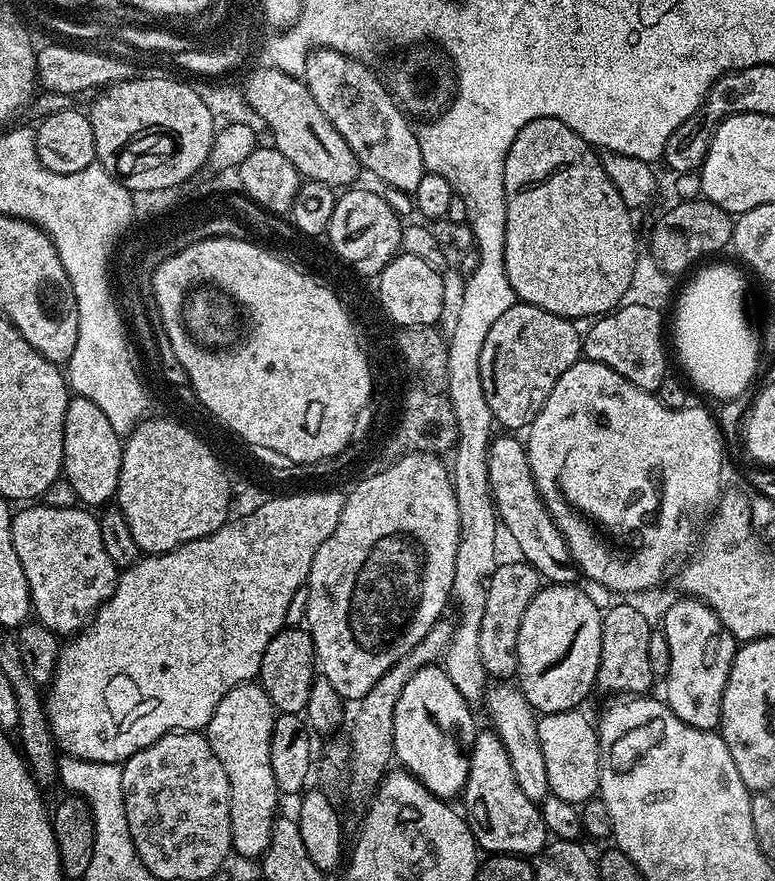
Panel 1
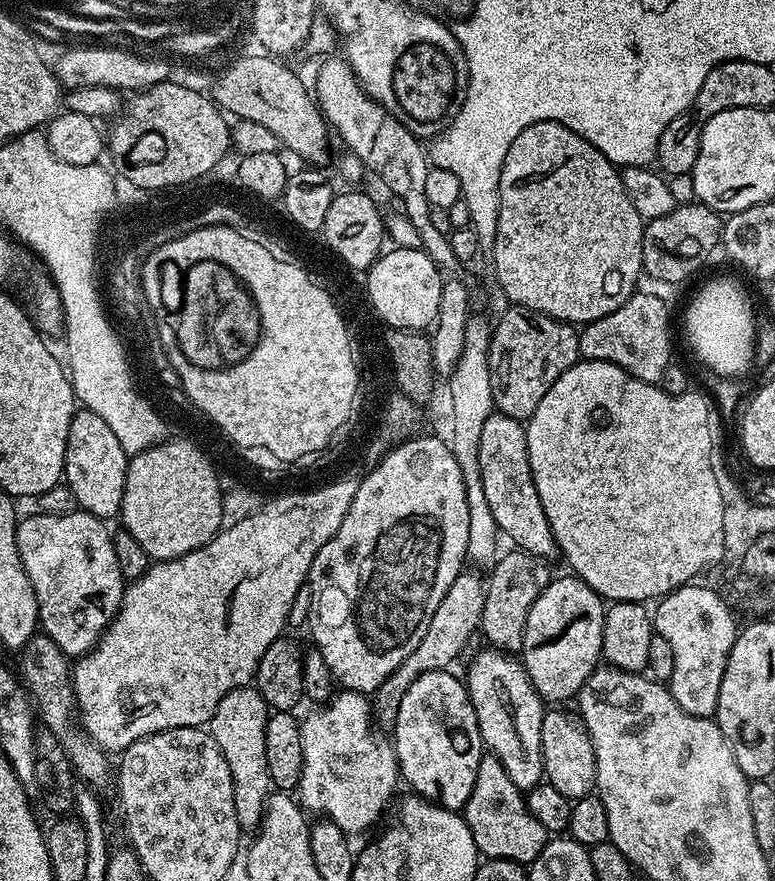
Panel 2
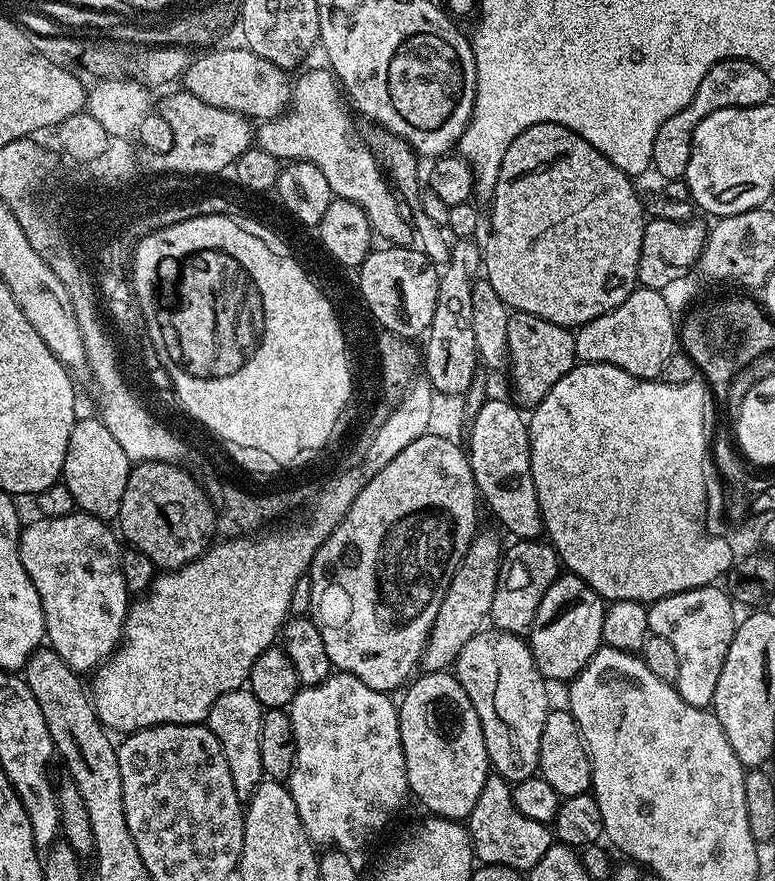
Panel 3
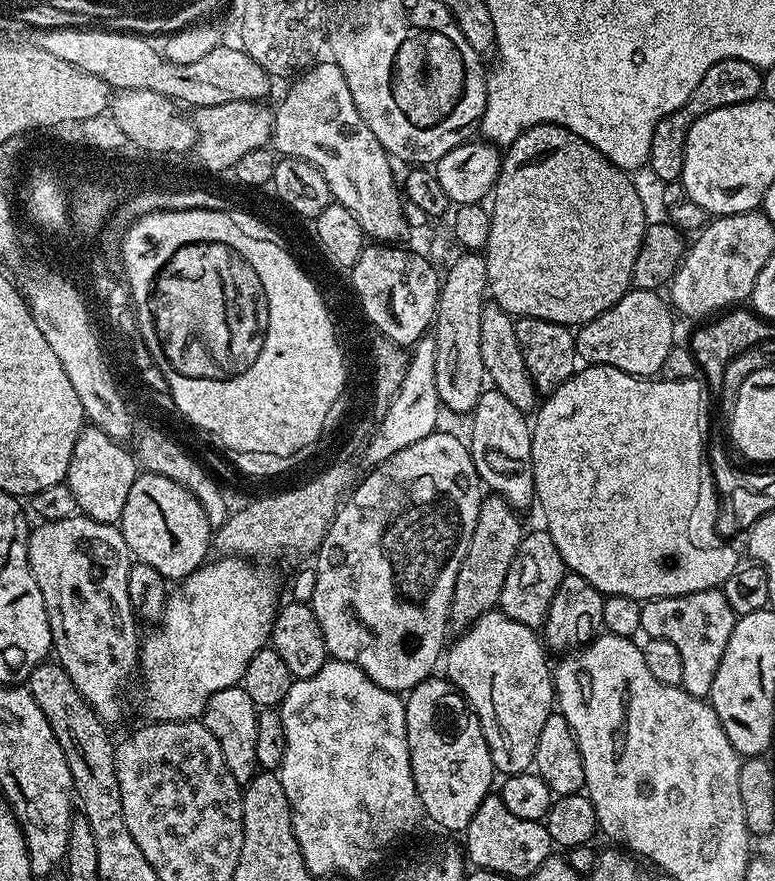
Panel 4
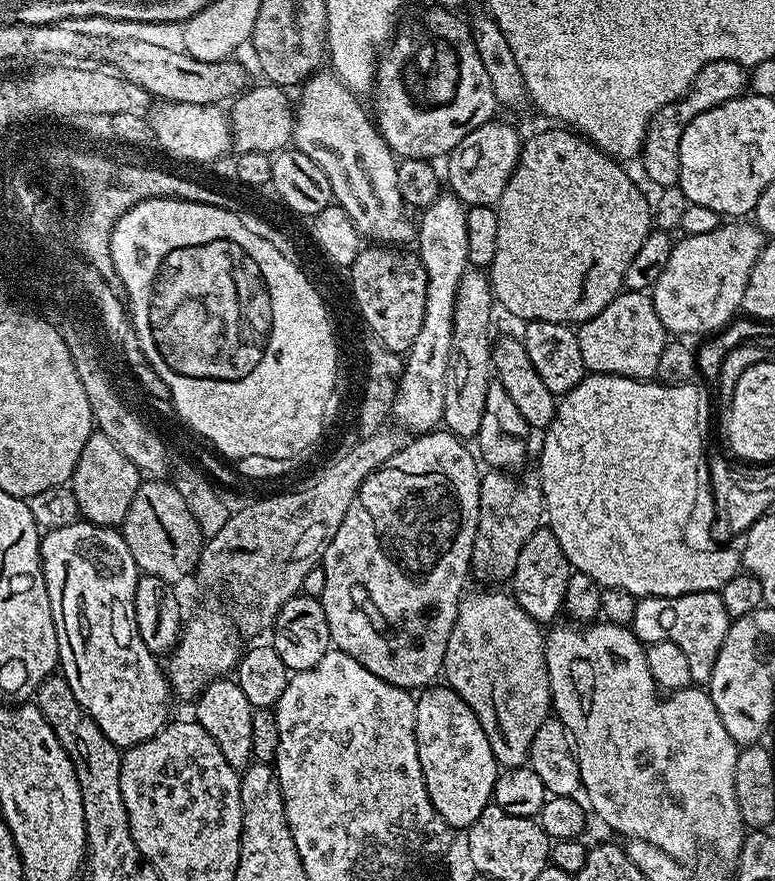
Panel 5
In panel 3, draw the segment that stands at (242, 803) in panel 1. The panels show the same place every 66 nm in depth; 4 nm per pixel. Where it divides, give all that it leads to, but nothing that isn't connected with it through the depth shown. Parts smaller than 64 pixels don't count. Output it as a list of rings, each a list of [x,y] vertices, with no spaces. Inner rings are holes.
[[[247,687],[235,688],[218,702],[210,710],[206,727],[218,738],[222,746],[222,754],[226,754],[226,766],[230,766],[230,778],[234,778],[234,790],[242,798],[247,798],[254,794],[254,790],[259,786],[260,781],[265,779],[262,770],[262,750],[258,742],[262,738],[262,718],[265,707],[254,698],[254,694]]]

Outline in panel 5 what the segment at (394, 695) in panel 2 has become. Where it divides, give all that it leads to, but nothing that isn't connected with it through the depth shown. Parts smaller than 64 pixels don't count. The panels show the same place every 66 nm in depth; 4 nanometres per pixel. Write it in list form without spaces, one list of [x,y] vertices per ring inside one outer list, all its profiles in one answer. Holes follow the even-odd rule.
[[[488,470],[480,478],[480,497],[478,498],[478,526],[474,534],[472,562],[474,576],[480,580],[507,581],[518,566],[518,554],[522,546],[541,527],[545,515],[544,495],[539,479],[535,475],[525,480],[515,480],[515,475],[503,470]]]

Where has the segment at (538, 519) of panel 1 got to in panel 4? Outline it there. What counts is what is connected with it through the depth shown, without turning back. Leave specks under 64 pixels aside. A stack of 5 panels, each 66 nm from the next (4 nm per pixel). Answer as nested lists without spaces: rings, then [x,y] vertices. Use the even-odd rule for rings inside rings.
[[[495,388],[483,390],[470,414],[473,418],[469,446],[481,483],[512,508],[523,510],[535,503],[532,468],[532,427],[527,413],[522,412]]]

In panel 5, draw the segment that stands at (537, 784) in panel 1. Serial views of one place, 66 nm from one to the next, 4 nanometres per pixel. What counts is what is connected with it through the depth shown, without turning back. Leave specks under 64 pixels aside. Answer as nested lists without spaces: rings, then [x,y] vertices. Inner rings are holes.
[[[507,591],[471,592],[461,599],[454,630],[450,630],[442,676],[443,679],[448,679],[445,680],[447,687],[453,688],[470,706],[470,710],[474,710],[490,742],[490,750],[494,750],[497,765],[501,769],[519,768],[527,761],[530,742],[534,742],[538,726],[542,726],[542,722],[546,722],[546,718],[553,711],[550,678],[544,657],[546,636],[541,625],[534,618],[530,618],[530,614],[526,614]]]

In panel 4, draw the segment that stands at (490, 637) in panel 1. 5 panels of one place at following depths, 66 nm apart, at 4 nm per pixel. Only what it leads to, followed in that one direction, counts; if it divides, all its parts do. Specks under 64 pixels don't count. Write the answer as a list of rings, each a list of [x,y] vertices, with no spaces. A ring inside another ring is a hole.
[[[546,530],[529,531],[518,546],[518,554],[514,554],[514,562],[510,562],[510,570],[506,570],[499,611],[504,612],[506,618],[514,618],[514,622],[522,622],[522,626],[543,629],[550,602],[554,602],[554,594],[560,589],[565,574],[564,559],[562,554],[558,554],[552,535]]]

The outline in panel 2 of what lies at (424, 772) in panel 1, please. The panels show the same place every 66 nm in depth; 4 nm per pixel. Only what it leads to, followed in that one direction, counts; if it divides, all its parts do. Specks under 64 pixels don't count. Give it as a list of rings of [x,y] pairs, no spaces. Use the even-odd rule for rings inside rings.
[[[448,670],[422,674],[406,690],[402,706],[398,706],[394,747],[403,783],[408,783],[415,795],[440,808],[460,810],[474,790],[478,762],[486,749],[465,681],[452,674]]]

